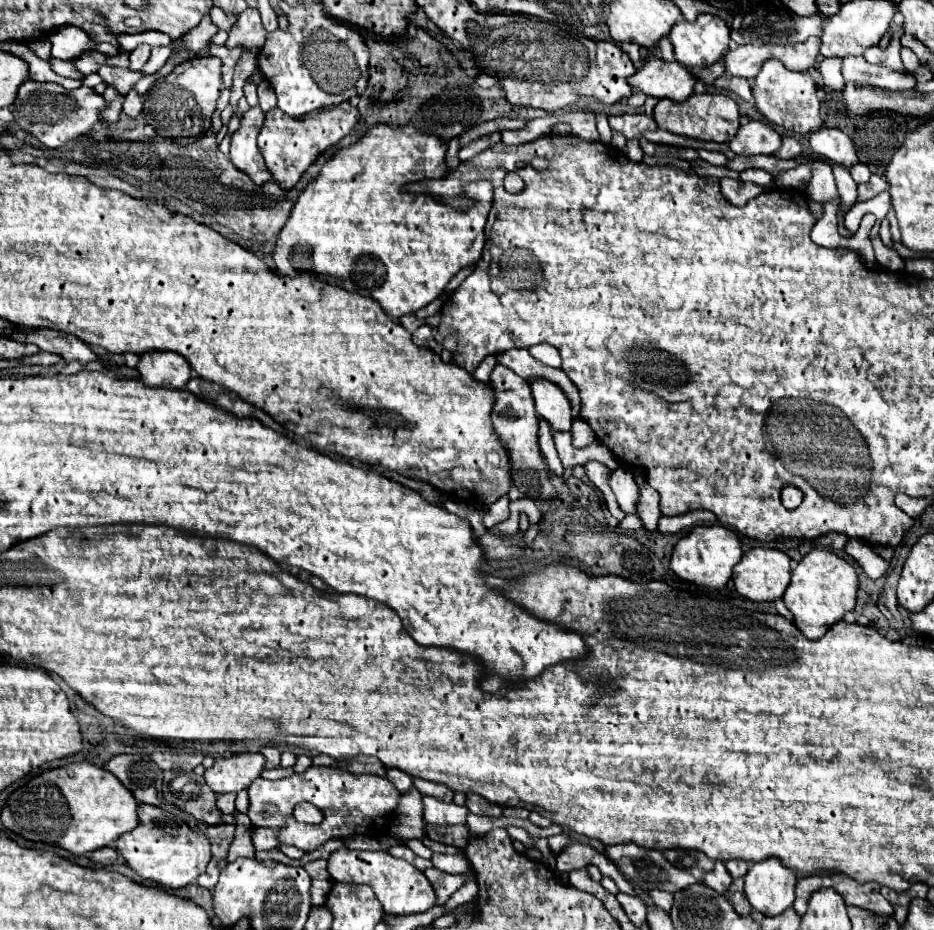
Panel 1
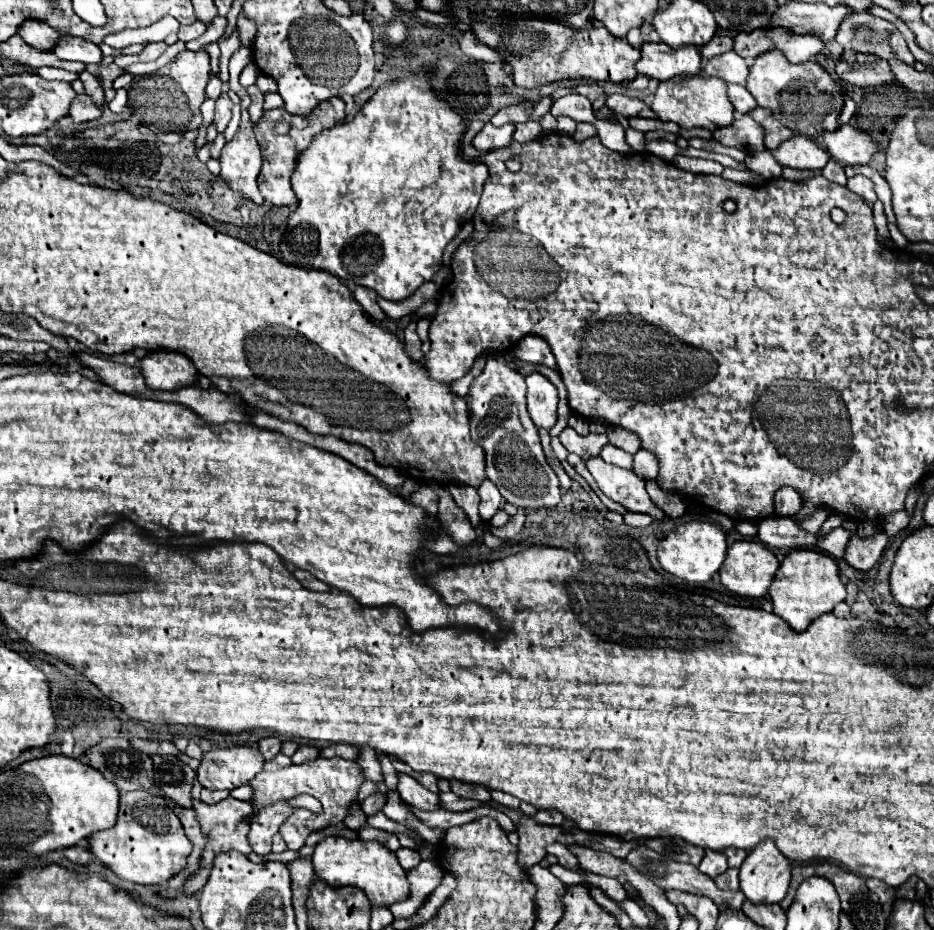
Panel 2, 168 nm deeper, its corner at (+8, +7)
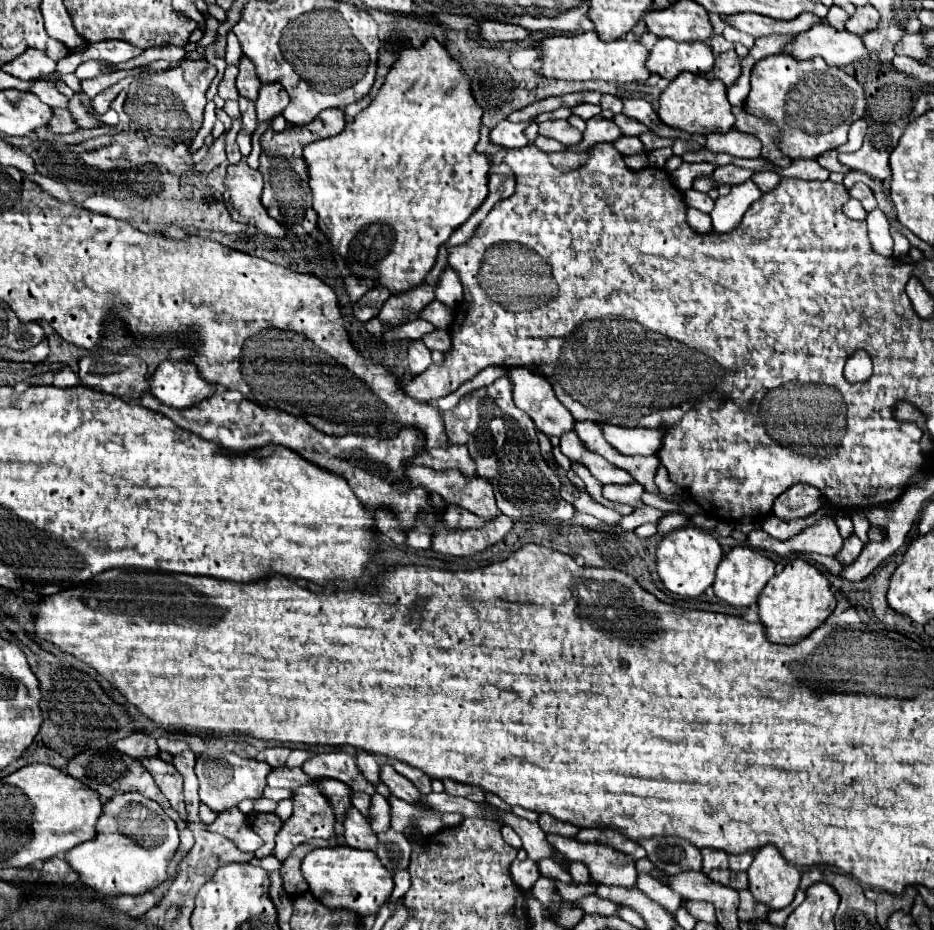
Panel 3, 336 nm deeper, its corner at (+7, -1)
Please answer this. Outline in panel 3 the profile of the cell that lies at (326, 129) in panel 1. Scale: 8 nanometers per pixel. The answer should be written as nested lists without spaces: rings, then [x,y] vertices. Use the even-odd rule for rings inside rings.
[[[339,108],[321,112],[321,116],[307,126],[287,126],[285,132],[277,134],[271,128],[261,136],[261,166],[265,188],[261,204],[267,208],[269,216],[275,218],[281,226],[293,230],[295,234],[313,234],[317,230],[317,214],[311,206],[309,192],[309,172],[303,160],[303,146],[309,142],[321,140],[323,136],[337,136],[345,128],[345,114]]]

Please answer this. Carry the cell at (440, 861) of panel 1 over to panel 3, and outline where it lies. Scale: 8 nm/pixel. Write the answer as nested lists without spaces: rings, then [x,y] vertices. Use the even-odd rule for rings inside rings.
[[[395,872],[393,874],[393,882],[395,882],[395,886],[393,886],[393,892],[391,892],[391,896],[389,896],[389,902],[397,902],[407,890],[409,890],[409,886],[411,886],[411,880],[409,880],[409,872]]]

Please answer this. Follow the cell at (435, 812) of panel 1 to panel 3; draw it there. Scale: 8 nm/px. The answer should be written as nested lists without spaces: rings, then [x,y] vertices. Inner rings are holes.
[[[383,764],[379,776],[381,776],[381,782],[387,784],[389,790],[391,790],[391,794],[395,794],[397,798],[401,798],[401,800],[405,800],[409,804],[417,804],[419,802],[419,790],[405,776],[401,776],[399,772],[395,772],[393,766]]]

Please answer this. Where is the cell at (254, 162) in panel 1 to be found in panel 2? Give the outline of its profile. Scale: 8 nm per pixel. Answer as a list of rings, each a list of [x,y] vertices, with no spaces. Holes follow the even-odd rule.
[[[242,110],[240,128],[230,142],[222,148],[220,154],[222,178],[230,184],[232,190],[250,198],[256,204],[262,204],[262,194],[258,190],[258,174],[262,166],[262,154],[252,132],[252,120],[248,110]]]

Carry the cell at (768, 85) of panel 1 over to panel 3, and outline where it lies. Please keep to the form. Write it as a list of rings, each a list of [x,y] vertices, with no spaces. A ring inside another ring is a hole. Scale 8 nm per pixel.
[[[783,52],[767,56],[753,66],[751,92],[743,108],[745,112],[765,118],[779,128],[779,148],[785,156],[791,160],[817,158],[847,142],[849,126],[865,116],[865,92],[843,68],[827,66],[821,58],[793,60],[793,56],[785,56]]]

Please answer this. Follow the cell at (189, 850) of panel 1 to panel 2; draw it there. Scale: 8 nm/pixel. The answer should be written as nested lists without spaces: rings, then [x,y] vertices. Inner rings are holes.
[[[144,790],[120,796],[120,814],[114,828],[90,836],[92,854],[114,874],[136,884],[166,884],[172,876],[188,866],[192,842],[184,834],[184,826],[170,810],[166,800]]]

